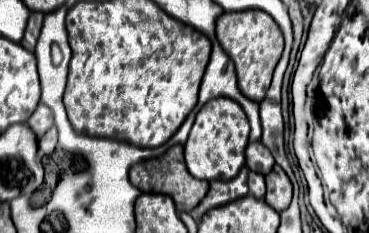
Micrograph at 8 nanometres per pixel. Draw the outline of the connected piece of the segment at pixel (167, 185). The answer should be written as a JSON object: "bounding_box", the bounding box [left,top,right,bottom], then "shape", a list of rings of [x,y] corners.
{"bounding_box":[131,146,209,212],"shape":[[[171,146],[161,158],[145,160],[139,162],[131,168],[131,184],[137,186],[141,192],[153,192],[153,194],[167,194],[173,198],[177,212],[191,212],[207,194],[209,182],[205,180],[195,180],[189,172],[187,166],[183,164],[183,146]]]}

